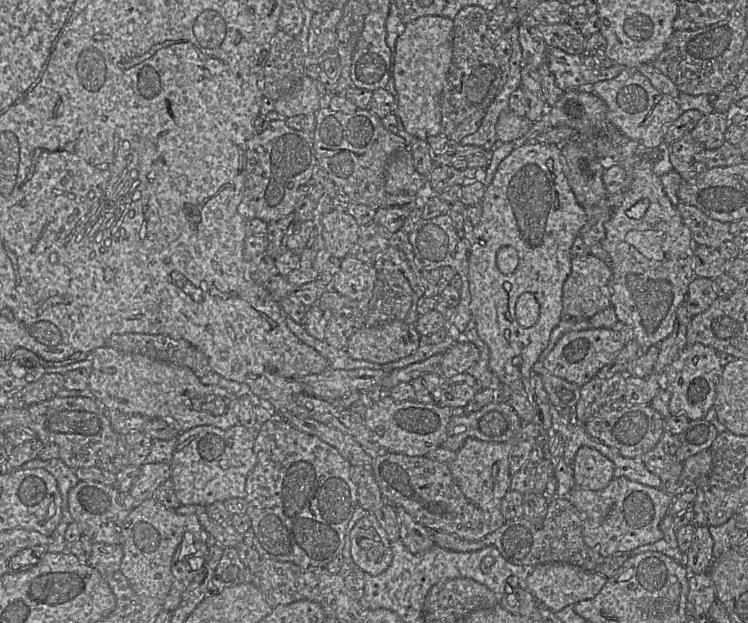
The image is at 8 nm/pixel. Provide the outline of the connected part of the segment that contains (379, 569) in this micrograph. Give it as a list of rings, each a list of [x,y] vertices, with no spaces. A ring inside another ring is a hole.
[[[368,513],[350,533],[351,557],[363,572],[373,576],[384,572],[392,562],[391,542],[376,517]]]

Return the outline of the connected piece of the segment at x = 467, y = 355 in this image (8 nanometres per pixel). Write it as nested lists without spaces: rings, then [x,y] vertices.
[[[458,340],[444,353],[441,372],[444,378],[467,372],[479,359],[478,348],[468,340]]]

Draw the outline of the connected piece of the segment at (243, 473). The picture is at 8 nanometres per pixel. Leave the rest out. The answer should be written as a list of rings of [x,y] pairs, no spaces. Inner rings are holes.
[[[238,423],[222,430],[201,425],[179,433],[170,462],[173,489],[182,505],[209,506],[216,501],[245,498],[246,481],[256,464],[252,429]]]

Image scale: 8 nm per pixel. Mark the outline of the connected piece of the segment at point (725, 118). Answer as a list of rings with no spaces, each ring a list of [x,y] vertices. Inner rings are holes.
[[[712,112],[702,115],[690,134],[701,148],[714,150],[725,142],[725,132],[729,123],[730,112],[726,114]]]

